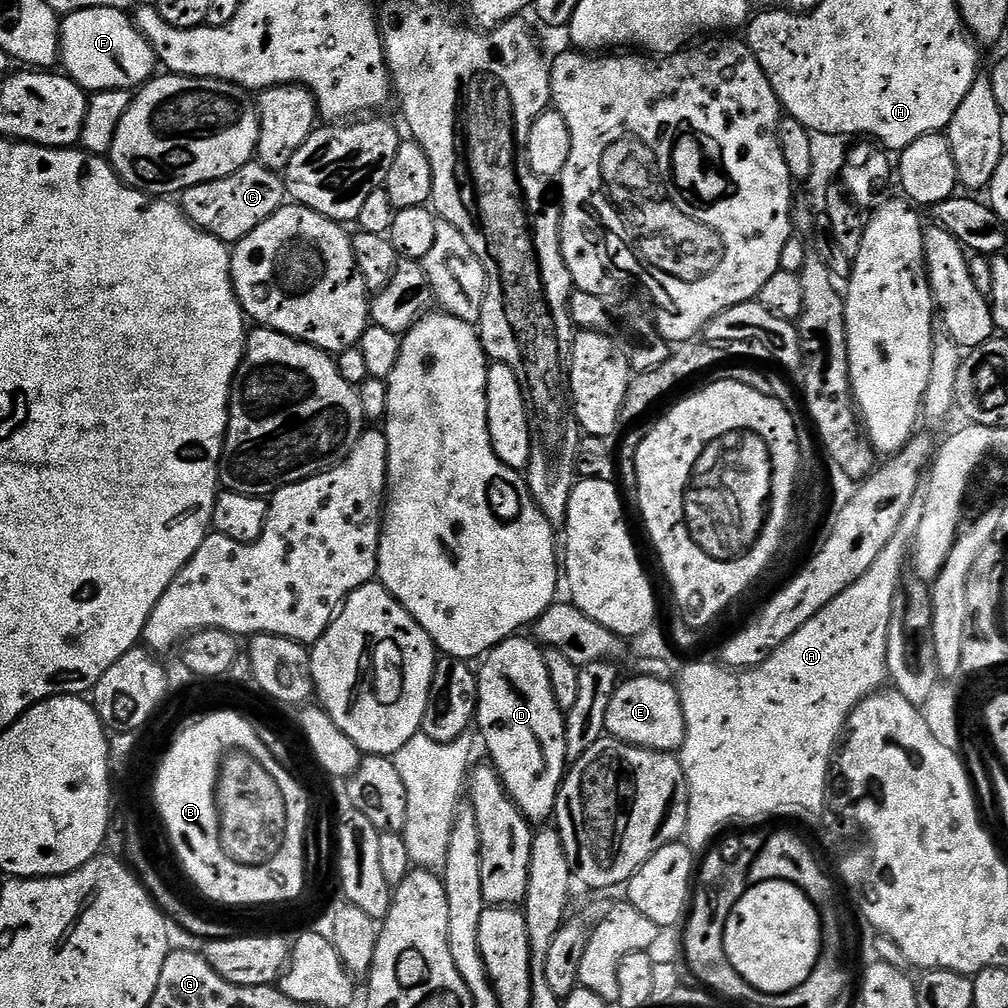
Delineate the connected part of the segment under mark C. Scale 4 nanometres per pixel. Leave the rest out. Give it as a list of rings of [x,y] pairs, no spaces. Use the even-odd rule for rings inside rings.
[[[253,162],[242,166],[226,178],[218,178],[185,188],[178,203],[184,210],[184,217],[194,227],[201,228],[229,246],[234,246],[239,240],[246,238],[250,230],[266,222],[270,214],[284,207],[286,189],[281,173],[273,172],[259,162]]]

